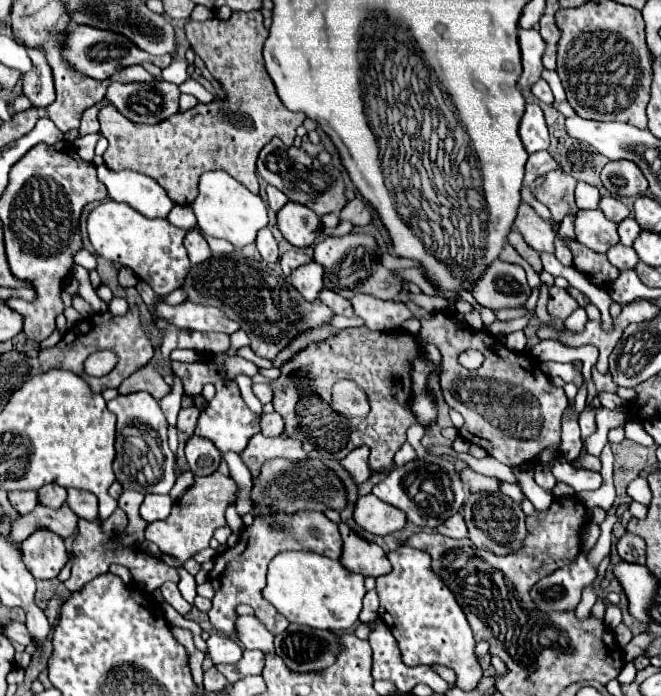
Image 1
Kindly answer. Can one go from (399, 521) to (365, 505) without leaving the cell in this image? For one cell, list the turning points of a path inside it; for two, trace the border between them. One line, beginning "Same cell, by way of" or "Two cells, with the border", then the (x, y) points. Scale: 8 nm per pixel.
Same cell, by way of (381, 518)

